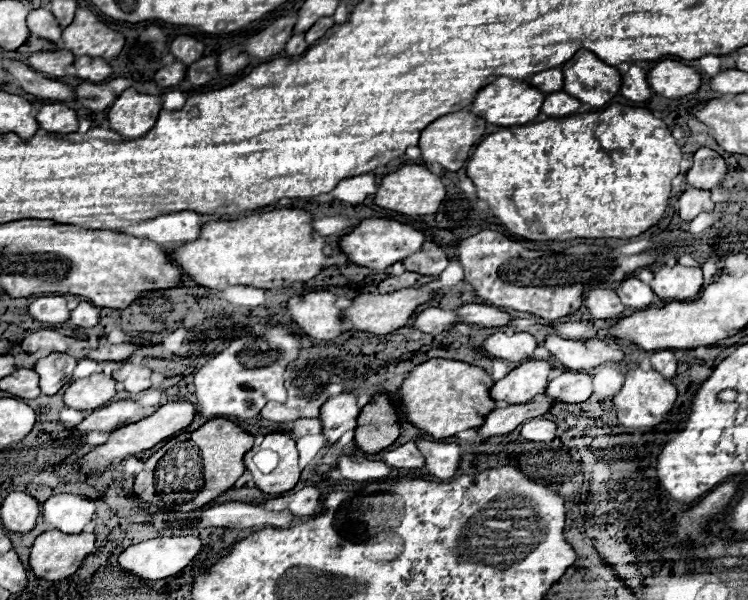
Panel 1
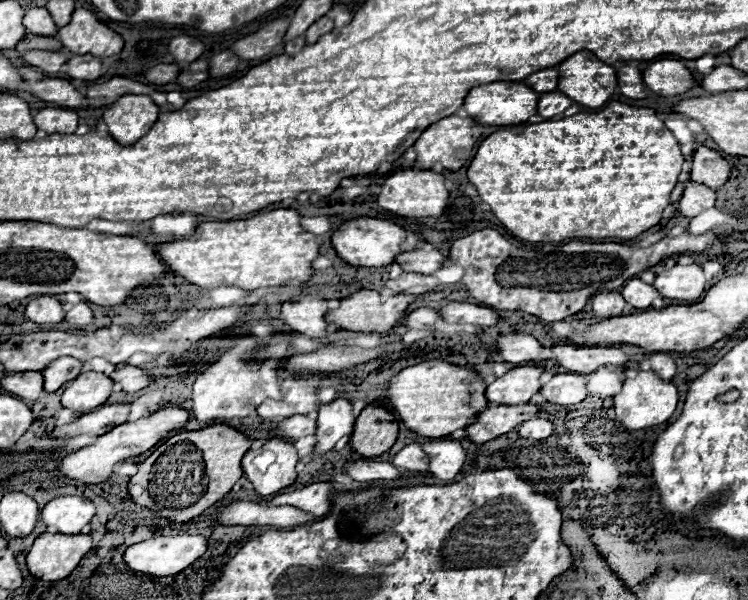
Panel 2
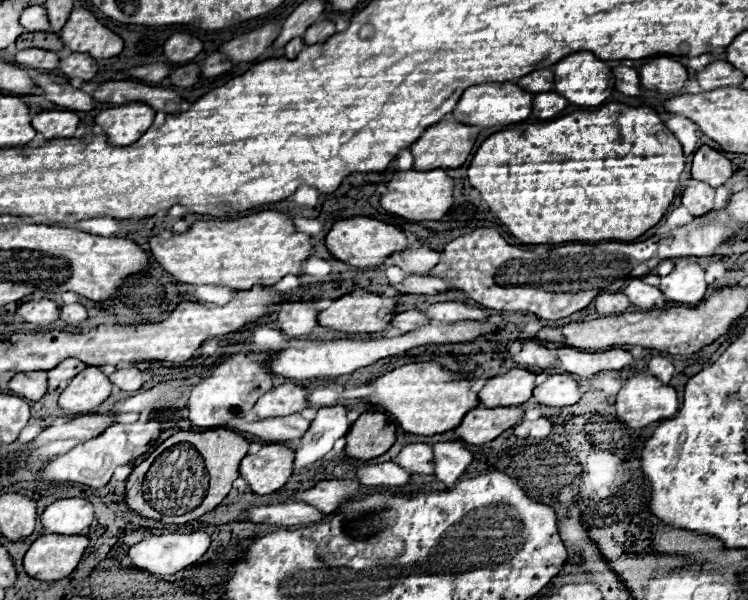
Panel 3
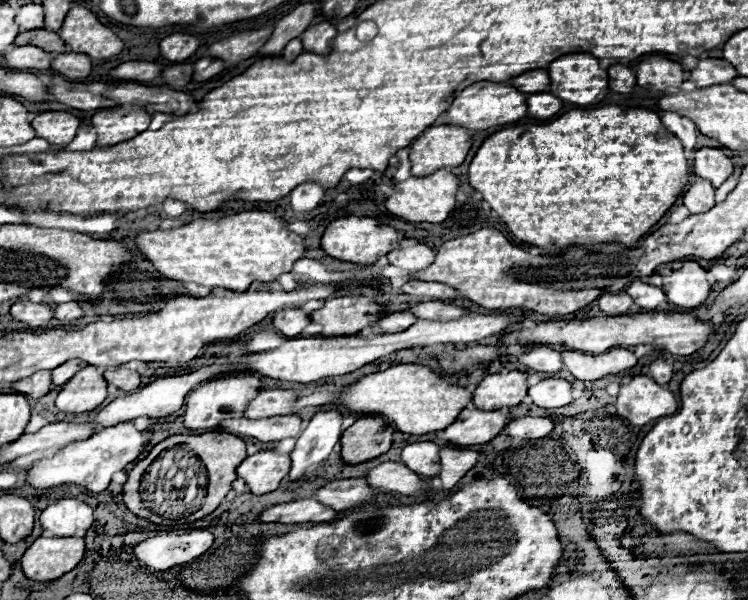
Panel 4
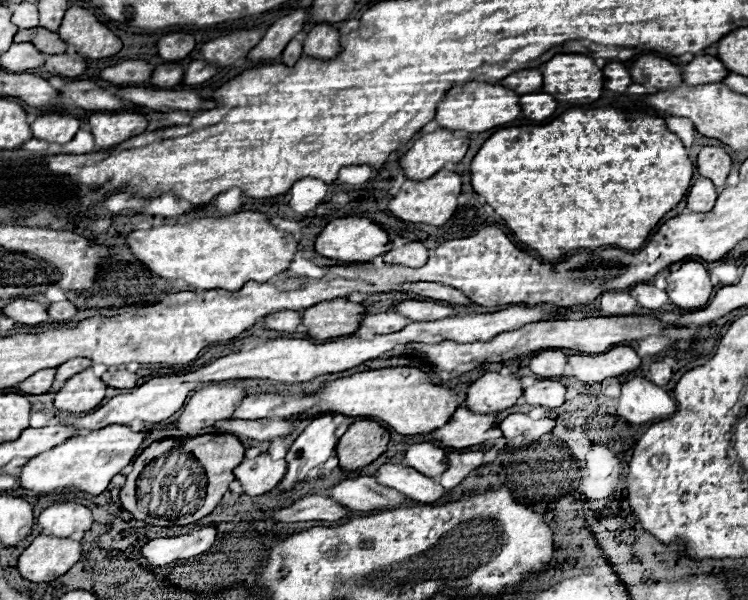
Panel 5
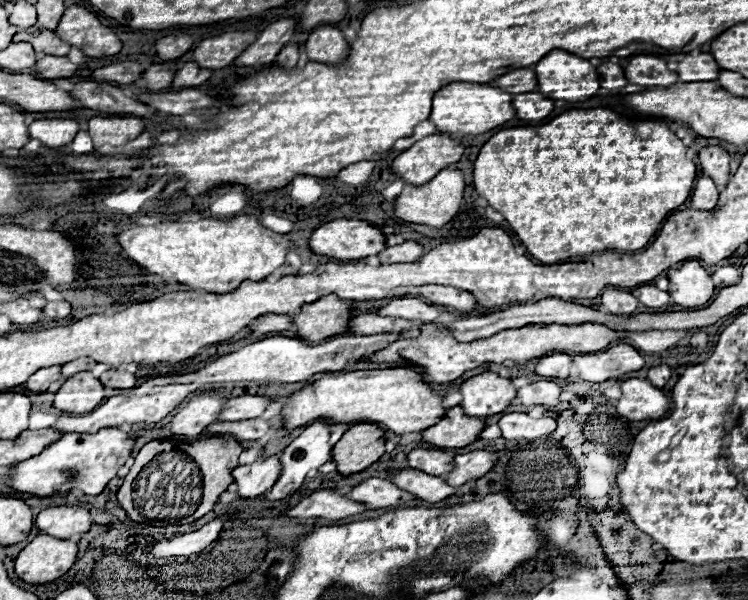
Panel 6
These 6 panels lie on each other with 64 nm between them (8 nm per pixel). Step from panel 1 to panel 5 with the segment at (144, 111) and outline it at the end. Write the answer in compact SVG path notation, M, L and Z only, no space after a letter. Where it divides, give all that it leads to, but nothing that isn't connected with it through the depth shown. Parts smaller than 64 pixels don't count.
M114 112L90 116L90 130L98 148L112 148L120 142L146 132L148 120L136 112Z

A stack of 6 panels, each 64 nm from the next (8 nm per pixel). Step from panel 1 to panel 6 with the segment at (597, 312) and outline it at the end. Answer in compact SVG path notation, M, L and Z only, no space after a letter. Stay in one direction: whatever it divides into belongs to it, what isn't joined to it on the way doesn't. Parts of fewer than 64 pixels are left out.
M608 288L602 292L602 306L604 312L610 314L634 314L638 308L638 298L632 296L632 292L620 290L620 288Z

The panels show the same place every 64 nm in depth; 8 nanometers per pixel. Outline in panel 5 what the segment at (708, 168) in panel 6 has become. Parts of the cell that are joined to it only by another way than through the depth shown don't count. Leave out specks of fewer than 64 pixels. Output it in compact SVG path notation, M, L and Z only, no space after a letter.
M704 146L698 154L698 172L704 178L710 178L714 186L724 186L726 176L730 174L732 158L724 152L722 146Z

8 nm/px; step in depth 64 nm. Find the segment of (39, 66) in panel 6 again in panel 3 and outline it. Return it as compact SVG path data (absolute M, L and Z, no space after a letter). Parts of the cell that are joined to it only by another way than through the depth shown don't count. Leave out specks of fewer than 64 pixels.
M72 52L70 56L60 58L58 68L68 76L68 78L82 78L82 80L90 80L96 74L96 60L90 54L80 54L80 52Z

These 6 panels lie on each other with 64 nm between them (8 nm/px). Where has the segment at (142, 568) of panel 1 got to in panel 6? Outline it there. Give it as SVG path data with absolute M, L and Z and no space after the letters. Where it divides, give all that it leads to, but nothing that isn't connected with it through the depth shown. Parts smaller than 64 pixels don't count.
M224 514L224 516L218 516L214 518L212 522L204 524L200 530L196 532L190 532L190 534L182 534L178 538L172 538L172 540L160 540L156 542L150 552L156 556L156 558L170 558L170 556L190 556L190 554L200 554L206 546L210 546L226 520L230 520L232 514Z

